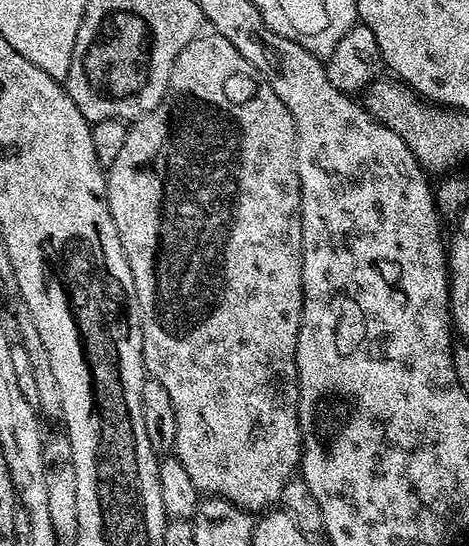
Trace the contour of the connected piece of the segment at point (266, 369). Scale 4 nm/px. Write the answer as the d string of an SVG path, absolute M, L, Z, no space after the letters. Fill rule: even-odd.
M203 31L203 32L201 32L201 33L199 33L199 34L198 34L198 36L196 36L196 37L194 37L194 38L193 38L193 39L192 39L192 43L188 43L188 47L184 47L184 51L180 51L180 55L176 55L176 63L175 63L175 64L174 64L174 66L173 66L173 67L172 67L172 75L171 75L171 76L170 76L170 86L169 86L169 87L167 87L167 88L166 88L166 94L165 94L165 95L164 95L164 99L160 99L160 103L159 103L159 104L158 104L158 106L157 106L157 107L156 107L156 108L155 108L155 109L154 109L154 110L153 110L153 111L151 111L151 112L150 112L150 113L149 113L149 114L148 114L148 115L144 115L144 116L143 116L143 117L139 117L139 118L138 118L138 120L137 120L137 121L135 121L135 122L133 122L133 124L131 124L131 125L130 125L130 126L129 126L129 128L128 128L128 131L127 131L127 139L126 139L126 140L124 140L124 147L122 147L122 148L121 148L121 150L120 150L120 155L117 155L117 156L116 156L116 159L115 159L115 161L114 161L114 162L112 162L112 163L111 163L111 164L110 164L110 166L108 166L108 172L107 172L107 173L106 173L106 198L107 198L107 199L108 199L108 207L109 207L109 208L110 208L110 210L111 210L111 211L112 211L112 219L113 219L113 220L114 220L114 222L115 222L115 223L116 223L116 231L117 231L117 232L118 232L118 234L119 234L119 235L120 235L120 243L121 243L121 244L122 244L122 246L123 246L123 247L124 247L124 255L125 255L125 256L126 256L126 258L127 258L127 259L128 259L128 263L129 263L129 264L130 264L130 270L131 270L131 271L132 271L132 275L133 275L133 276L134 276L134 286L135 286L135 287L136 287L136 299L137 299L137 300L138 300L138 306L139 306L139 307L140 307L140 315L141 315L141 316L142 316L142 363L143 363L143 365L145 365L145 366L146 366L146 371L147 371L147 374L149 374L149 376L150 376L150 377L151 377L151 378L153 378L153 380L155 380L155 381L158 381L158 382L160 382L160 384L161 384L161 385L163 385L163 386L164 386L164 388L165 388L165 389L167 389L167 391L168 391L168 395L169 395L169 397L170 397L170 398L172 398L172 407L173 407L173 408L174 408L174 414L175 414L175 415L176 415L176 439L175 439L175 440L174 440L174 448L173 448L173 450L172 450L172 453L173 453L173 456L176 456L176 457L178 457L178 458L179 458L179 459L180 459L180 461L181 461L181 462L182 462L182 463L184 463L184 467L185 467L185 468L187 468L187 470L188 470L188 475L189 475L189 476L191 476L191 478L192 478L192 483L196 483L196 487L197 487L197 488L198 488L198 492L199 492L199 494L202 494L202 495L213 495L213 496L216 496L216 497L222 497L222 498L224 498L224 500L225 500L225 501L231 501L231 503L233 503L233 504L234 504L234 505L239 505L239 506L240 506L240 507L241 507L241 508L242 508L242 509L244 509L244 510L247 510L247 511L249 511L249 512L250 512L250 513L251 513L251 514L254 514L254 515L258 515L258 514L261 514L261 513L262 513L262 512L263 512L263 511L266 511L266 510L269 510L269 509L270 509L270 508L271 508L271 507L274 507L274 506L277 506L277 505L278 505L278 504L279 504L279 501L280 501L280 498L281 498L281 496L282 496L282 488L283 488L283 487L284 487L284 486L286 486L286 485L287 485L287 484L288 484L288 483L289 483L289 482L290 482L290 478L291 478L291 477L293 477L293 476L295 476L295 473L296 473L296 470L297 470L297 469L298 469L298 468L299 468L299 465L300 465L300 462L301 462L301 460L302 460L302 428L301 428L301 427L300 427L300 423L299 423L299 422L298 422L298 364L297 364L297 363L296 363L296 347L297 347L297 346L298 346L298 332L299 332L299 331L300 331L300 327L301 327L301 326L302 326L302 184L301 184L301 183L300 183L300 175L299 175L299 174L298 174L298 160L296 160L296 158L294 158L294 156L295 156L295 155L296 155L296 127L295 127L295 126L294 126L294 120L293 120L293 119L292 119L292 115L291 115L291 114L290 114L290 112L289 112L289 111L288 111L288 107L284 107L284 103L280 103L280 95L276 95L276 91L272 91L272 87L271 87L271 86L270 86L270 84L269 84L269 83L268 83L268 79L264 79L264 75L260 75L260 71L256 71L256 67L252 67L252 63L248 63L248 59L244 59L244 55L240 55L240 51L236 51L236 47L232 47L232 43L228 43L228 39L224 39L224 38L223 38L223 37L222 37L222 36L220 36L220 34L219 34L219 33L215 33L215 32L213 32L213 31Z

